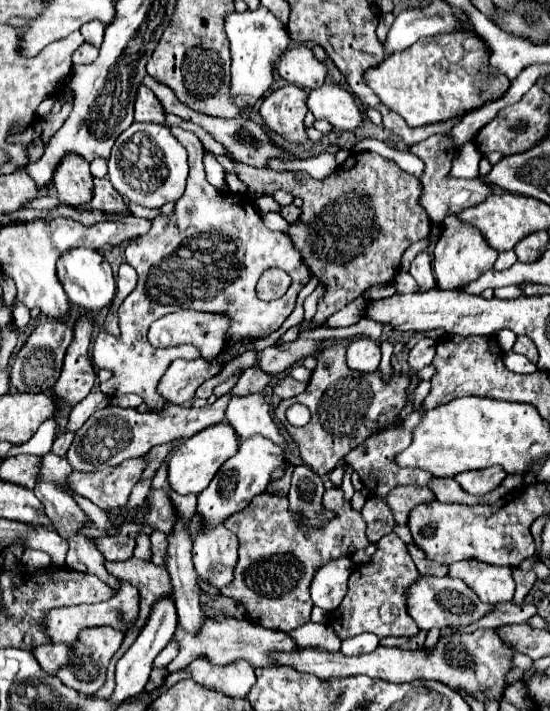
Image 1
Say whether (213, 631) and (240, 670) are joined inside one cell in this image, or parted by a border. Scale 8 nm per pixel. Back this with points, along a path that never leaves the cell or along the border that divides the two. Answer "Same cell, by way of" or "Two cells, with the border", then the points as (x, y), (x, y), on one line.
Two cells, with the border (184, 669), (200, 656), (207, 657), (208, 660), (212, 661), (212, 664), (217, 665), (228, 665), (238, 660), (246, 660), (255, 669)

